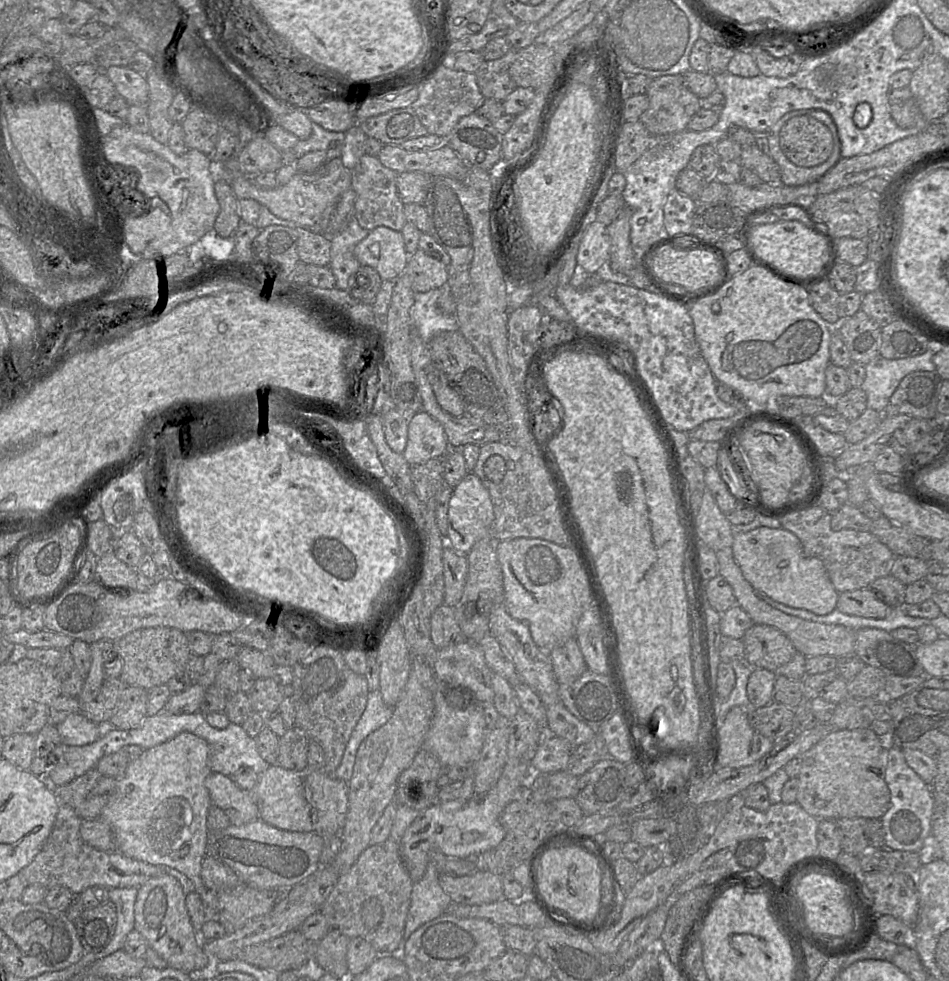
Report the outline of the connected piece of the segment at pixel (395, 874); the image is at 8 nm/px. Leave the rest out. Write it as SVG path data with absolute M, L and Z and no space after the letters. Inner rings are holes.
M387 839L383 843L369 845L358 857L347 873L340 876L336 885L320 908L331 929L336 929L349 938L361 937L376 950L377 957L392 956L403 937L406 917L410 905L413 882L404 866L399 843Z

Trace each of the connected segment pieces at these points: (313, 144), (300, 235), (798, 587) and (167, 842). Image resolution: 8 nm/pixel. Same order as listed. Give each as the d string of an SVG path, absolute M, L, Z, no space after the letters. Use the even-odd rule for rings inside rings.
M312 122L311 135L307 139L300 139L292 152L296 158L300 158L310 151L323 150L327 161L330 161L341 156L344 139L345 132L329 131Z
M302 226L293 228L297 234L297 251L300 261L317 266L329 266L331 239L324 233Z
M762 526L735 533L731 550L743 576L756 591L786 606L817 615L826 615L836 609L839 593L822 561L806 554L800 540L792 532Z
M182 732L175 736L174 738L159 744L157 746L145 749L143 753L135 760L128 763L126 771L121 778L117 778L116 786L114 790L108 795L108 801L104 808L102 809L99 818L107 822L113 833L113 840L115 844L115 851L143 862L149 864L167 867L169 871L180 876L186 883L187 891L188 889L194 889L199 895L204 895L206 893L206 886L201 879L201 865L202 861L206 856L206 844L207 844L207 815L209 807L212 804L208 789L205 786L206 777L212 772L209 767L209 746L207 742L189 732Z

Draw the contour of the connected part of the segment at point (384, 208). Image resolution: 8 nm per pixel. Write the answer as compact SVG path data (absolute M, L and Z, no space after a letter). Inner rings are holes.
M368 154L362 155L351 170L351 188L356 193L354 215L362 228L371 231L378 226L385 226L401 232L406 219L403 213L404 203L397 192L397 174L385 167L377 156Z

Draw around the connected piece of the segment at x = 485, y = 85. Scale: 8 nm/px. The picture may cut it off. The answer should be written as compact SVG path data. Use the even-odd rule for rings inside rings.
M515 49L494 60L484 60L475 72L479 89L484 98L504 100L517 86L509 75L509 66Z

